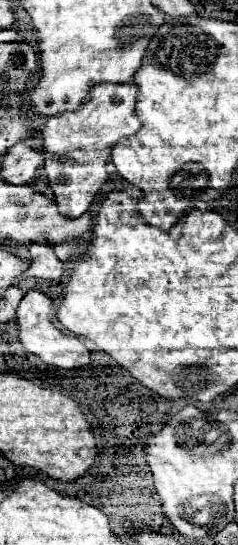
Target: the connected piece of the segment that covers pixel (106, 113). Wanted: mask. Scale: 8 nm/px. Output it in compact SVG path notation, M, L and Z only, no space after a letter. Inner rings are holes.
M134 83L126 85L94 85L90 89L88 99L70 113L48 117L42 133L44 133L44 151L46 151L46 175L54 193L54 199L58 203L58 211L64 217L80 217L88 211L88 207L94 203L102 183L106 179L98 179L98 175L106 173L104 163L110 161L110 149L118 139L132 137L140 129L138 115L134 113L136 103L136 91L138 87ZM52 155L66 155L70 161L56 163ZM96 177L96 179L88 179ZM62 183L62 185L56 185Z

